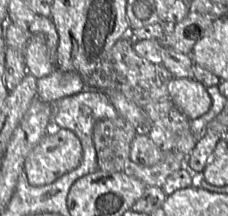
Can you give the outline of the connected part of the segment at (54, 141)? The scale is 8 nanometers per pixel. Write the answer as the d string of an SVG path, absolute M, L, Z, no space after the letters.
M51 128L26 157L24 173L33 187L51 184L75 169L82 158L82 146L70 130Z

